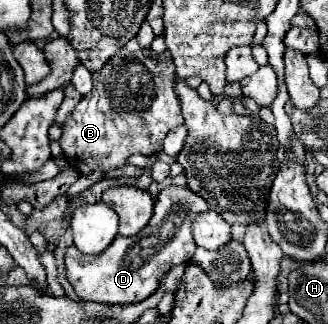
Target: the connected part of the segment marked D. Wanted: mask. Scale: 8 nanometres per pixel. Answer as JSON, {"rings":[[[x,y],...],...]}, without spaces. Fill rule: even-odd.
{"rings":[[[169,185],[159,191],[153,217],[137,235],[117,235],[117,239],[99,255],[85,255],[75,245],[71,245],[65,253],[65,269],[77,297],[113,305],[129,305],[147,299],[159,285],[159,279],[171,267],[193,257],[197,245],[191,235],[191,225],[193,219],[203,211],[209,211],[209,205],[199,193],[191,191],[189,187]]]}

